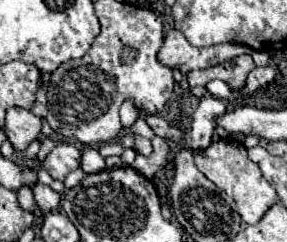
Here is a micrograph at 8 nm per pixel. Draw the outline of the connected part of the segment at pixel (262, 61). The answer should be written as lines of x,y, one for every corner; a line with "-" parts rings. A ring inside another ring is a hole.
171,29
165,37
163,47
159,49
159,61
171,69
179,69
181,73
193,71
193,69
205,69
219,63
225,63
233,57
249,54
254,58
257,67
266,66
270,60
267,51
255,51
247,45
237,43
221,43
211,47
195,47
191,45
183,33

